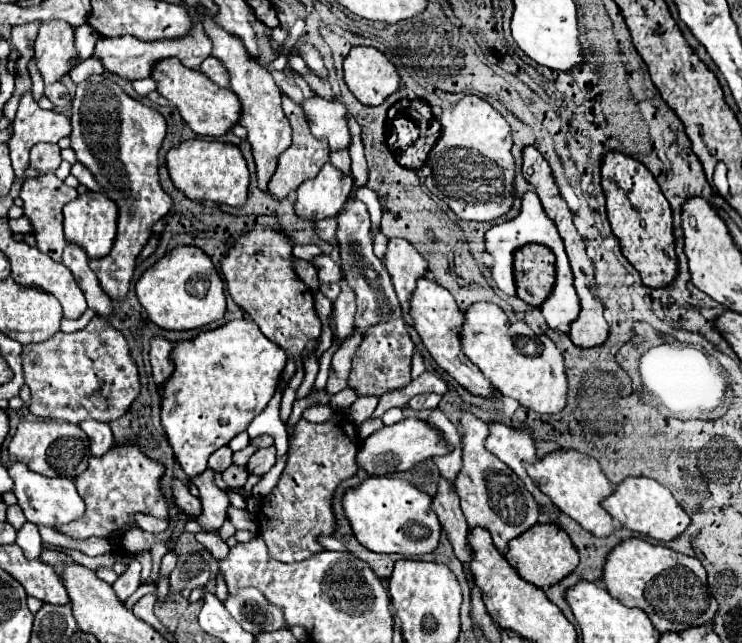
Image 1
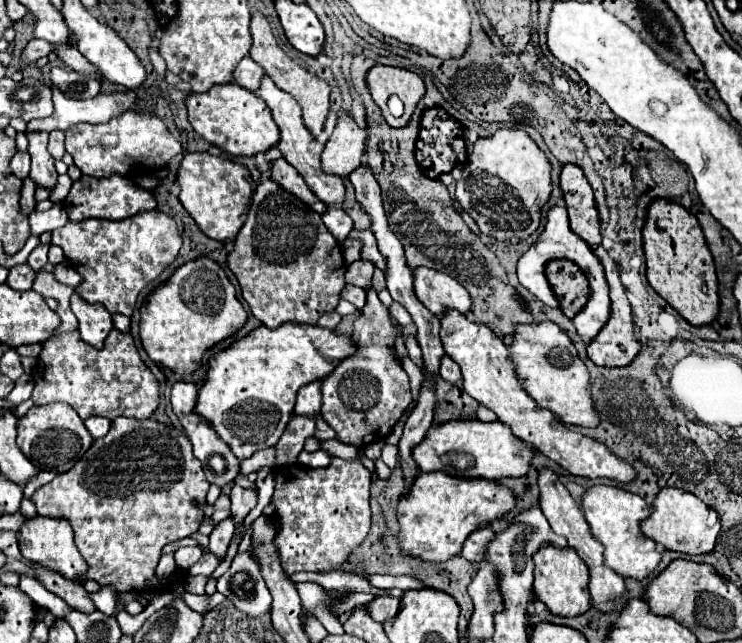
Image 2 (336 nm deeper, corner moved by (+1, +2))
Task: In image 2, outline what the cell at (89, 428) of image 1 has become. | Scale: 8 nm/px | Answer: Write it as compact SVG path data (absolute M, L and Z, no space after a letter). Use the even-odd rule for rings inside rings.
M90 417L90 419L84 421L84 425L86 425L86 429L90 431L90 435L94 439L104 437L108 433L108 429L110 429L110 421L104 419L104 417Z

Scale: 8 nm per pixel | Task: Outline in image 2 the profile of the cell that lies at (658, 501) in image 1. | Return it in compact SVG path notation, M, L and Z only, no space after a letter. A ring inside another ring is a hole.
M662 487L660 493L654 497L650 517L640 523L640 529L646 537L650 537L652 541L660 543L666 549L682 551L690 555L702 555L714 549L714 543L720 531L720 519L714 509L710 509L692 493L686 493L682 489Z

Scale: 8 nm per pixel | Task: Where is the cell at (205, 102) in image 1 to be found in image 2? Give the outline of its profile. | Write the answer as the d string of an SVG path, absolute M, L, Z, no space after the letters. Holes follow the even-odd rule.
M236 83L214 85L204 93L188 93L186 109L194 131L230 155L256 155L278 143L278 127L266 103Z

